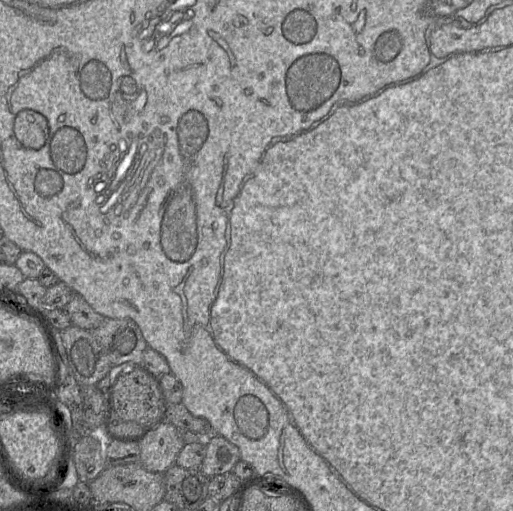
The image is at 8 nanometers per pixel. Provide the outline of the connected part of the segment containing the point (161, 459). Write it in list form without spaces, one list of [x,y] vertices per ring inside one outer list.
[[[170,422],[149,433],[140,445],[140,464],[155,473],[165,473],[176,464],[185,443],[179,429]]]

